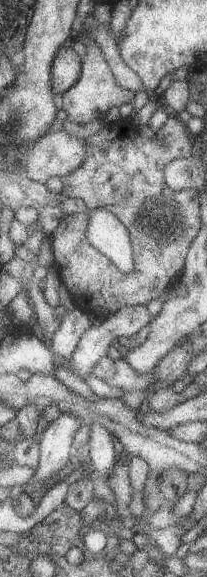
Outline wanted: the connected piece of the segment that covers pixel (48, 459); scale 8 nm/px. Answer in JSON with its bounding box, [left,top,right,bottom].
[23,412,82,496]

